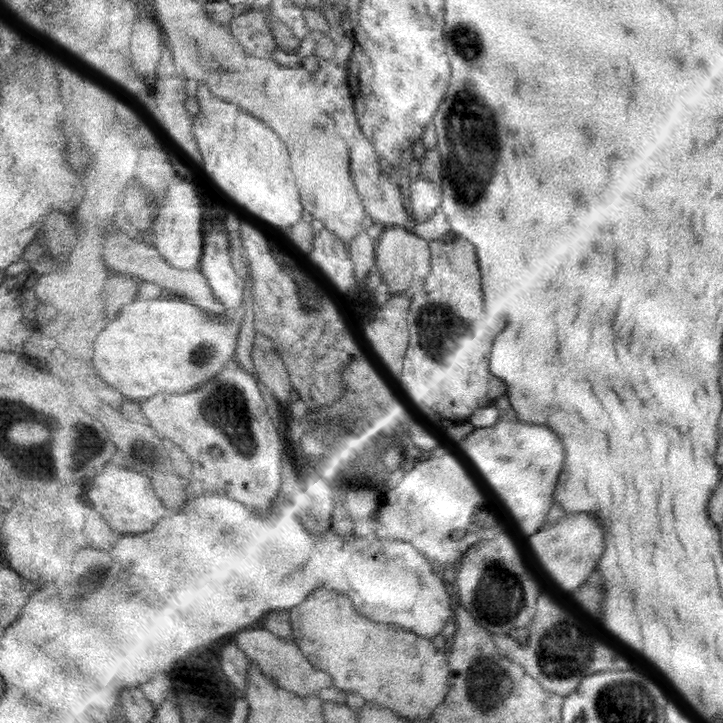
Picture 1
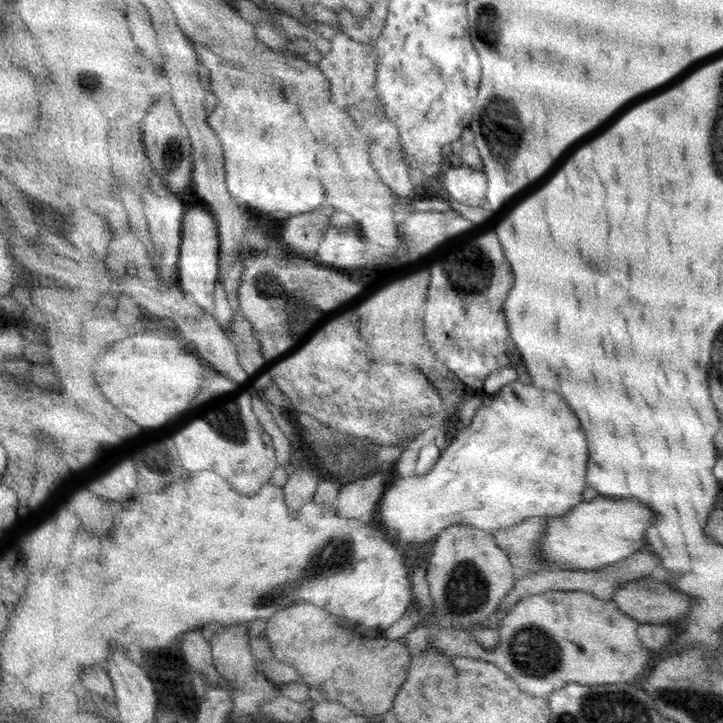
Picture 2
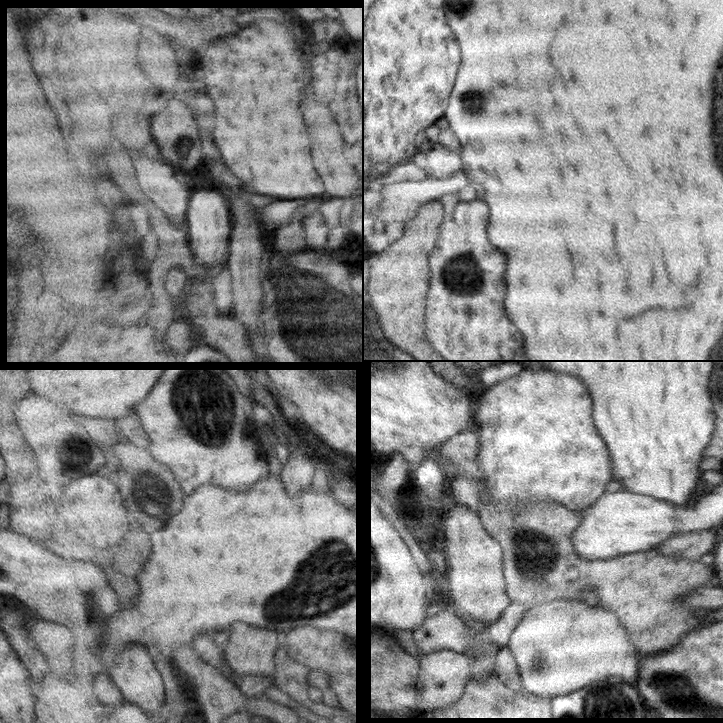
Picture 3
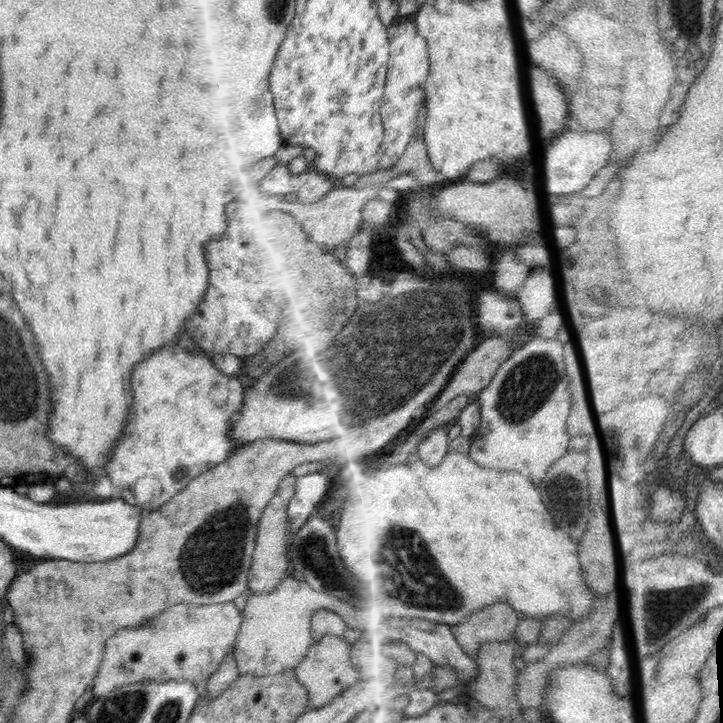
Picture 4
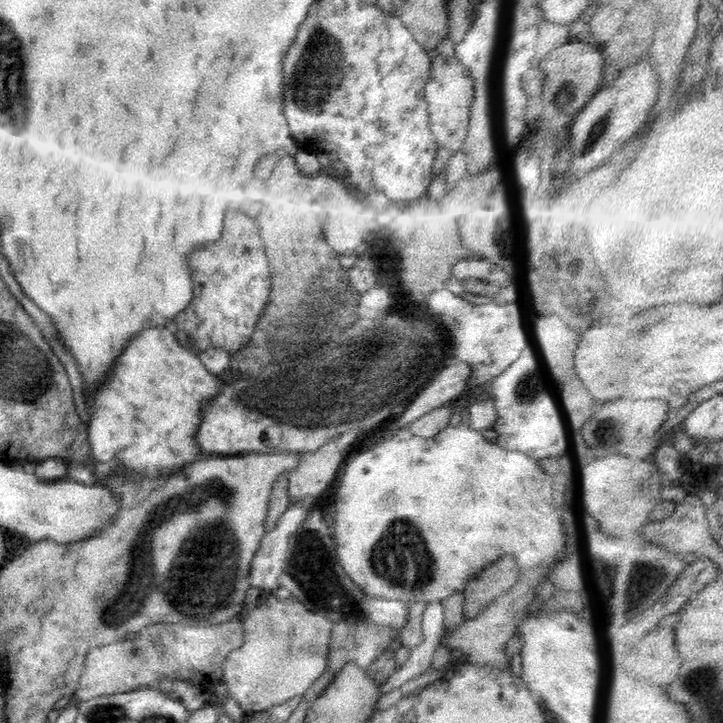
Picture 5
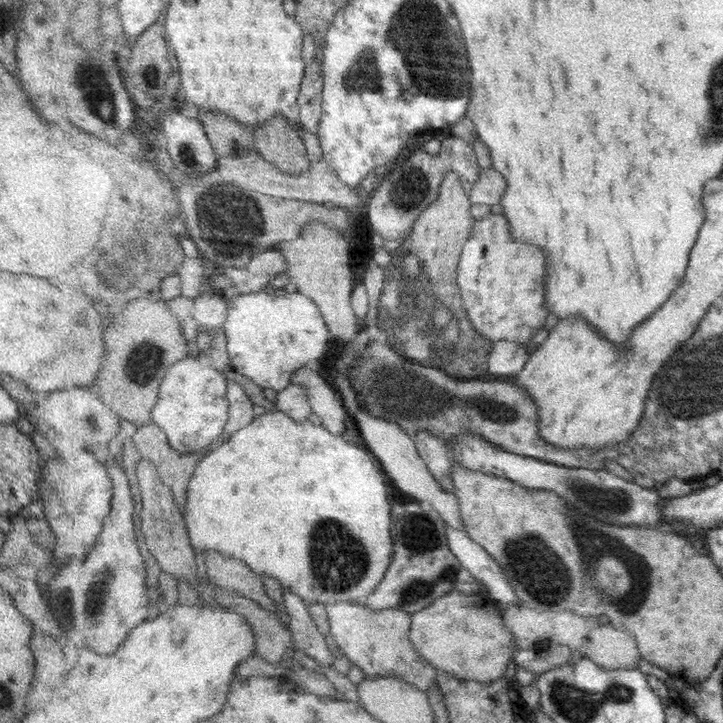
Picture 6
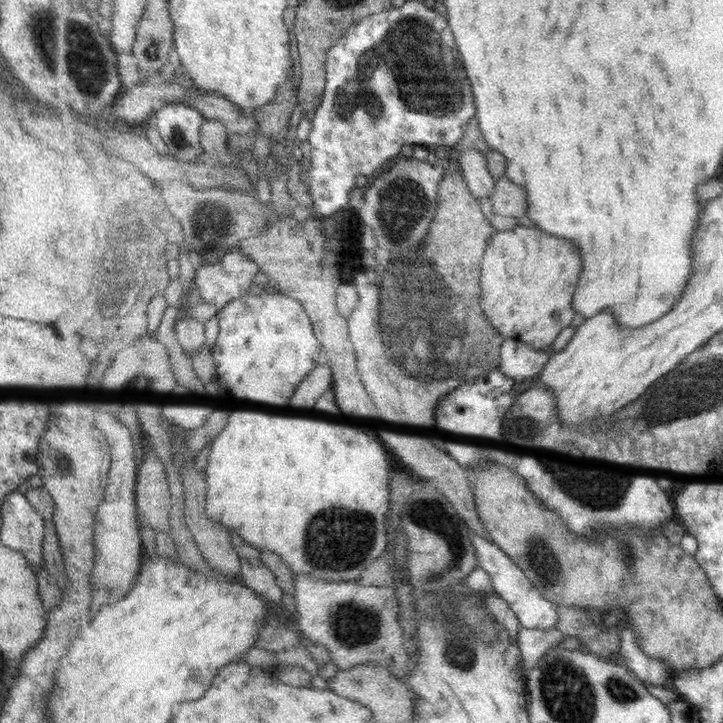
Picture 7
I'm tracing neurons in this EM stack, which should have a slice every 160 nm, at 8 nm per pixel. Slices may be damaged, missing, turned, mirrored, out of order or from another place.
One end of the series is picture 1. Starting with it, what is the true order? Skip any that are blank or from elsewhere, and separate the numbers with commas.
1, 2, 3, 4, 5, 6, 7

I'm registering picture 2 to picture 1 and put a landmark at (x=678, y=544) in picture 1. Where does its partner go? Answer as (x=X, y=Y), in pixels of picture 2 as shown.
(x=696, y=546)

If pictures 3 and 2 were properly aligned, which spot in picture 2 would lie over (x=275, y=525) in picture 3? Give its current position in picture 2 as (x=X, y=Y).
(x=277, y=513)

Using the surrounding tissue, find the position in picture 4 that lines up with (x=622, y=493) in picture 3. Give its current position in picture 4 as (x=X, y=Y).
(x=116, y=502)

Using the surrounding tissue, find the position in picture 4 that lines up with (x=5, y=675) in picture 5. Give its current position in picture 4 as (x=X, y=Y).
(x=25, y=673)

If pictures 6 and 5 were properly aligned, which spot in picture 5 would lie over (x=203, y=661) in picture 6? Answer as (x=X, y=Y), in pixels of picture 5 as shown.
(x=539, y=640)

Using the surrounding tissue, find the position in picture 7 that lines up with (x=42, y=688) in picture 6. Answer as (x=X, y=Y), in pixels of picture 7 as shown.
(x=48, y=656)

